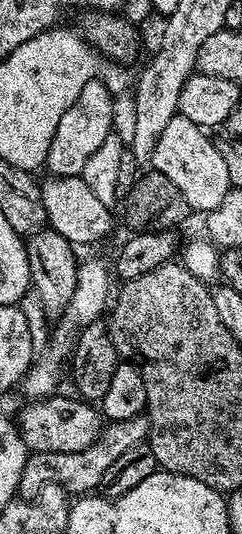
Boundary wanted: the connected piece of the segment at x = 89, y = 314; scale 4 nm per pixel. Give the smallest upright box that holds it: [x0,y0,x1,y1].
[18,259,110,400]

